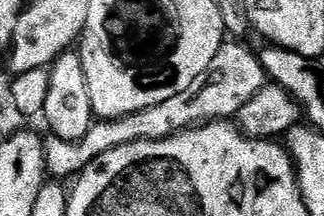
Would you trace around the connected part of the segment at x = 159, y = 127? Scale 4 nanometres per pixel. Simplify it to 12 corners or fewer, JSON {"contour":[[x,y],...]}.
{"contour":[[224,44],[189,88],[44,137],[48,175],[71,180],[115,146],[234,119],[269,82],[258,53]]}

